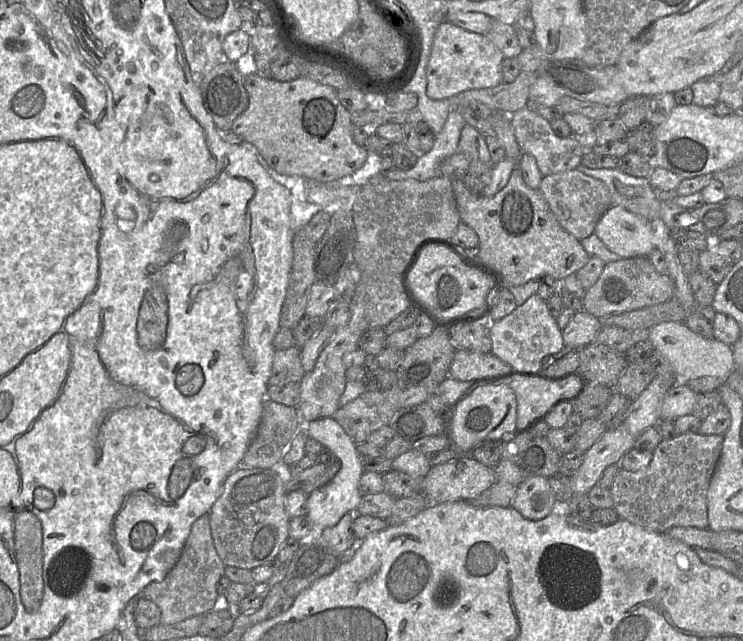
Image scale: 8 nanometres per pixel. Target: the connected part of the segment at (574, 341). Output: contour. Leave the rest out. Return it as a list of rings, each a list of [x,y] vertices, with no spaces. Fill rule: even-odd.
[[[585,310],[576,312],[562,330],[564,345],[580,347],[595,342],[602,327],[602,321]]]

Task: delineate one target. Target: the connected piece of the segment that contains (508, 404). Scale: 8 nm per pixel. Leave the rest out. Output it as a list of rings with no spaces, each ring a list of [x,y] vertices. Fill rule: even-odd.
[[[506,384],[486,385],[477,388],[456,408],[449,426],[451,444],[458,452],[468,454],[484,440],[500,440],[515,432],[517,400],[514,391]]]

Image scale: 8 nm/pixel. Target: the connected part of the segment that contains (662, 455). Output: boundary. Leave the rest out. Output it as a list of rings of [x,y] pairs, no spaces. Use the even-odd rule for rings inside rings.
[[[698,433],[678,434],[670,440],[662,440],[652,452],[650,464],[639,471],[620,469],[610,488],[613,509],[621,520],[627,520],[650,531],[666,532],[672,527],[708,528],[707,493],[710,481],[721,456],[724,436]]]

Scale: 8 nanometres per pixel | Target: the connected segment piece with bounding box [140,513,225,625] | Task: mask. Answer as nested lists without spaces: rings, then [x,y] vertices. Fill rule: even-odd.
[[[209,514],[199,517],[193,524],[182,553],[175,566],[160,582],[148,584],[140,596],[153,601],[161,610],[160,624],[170,625],[214,609],[217,584],[224,576],[225,565],[220,559],[211,535]]]

